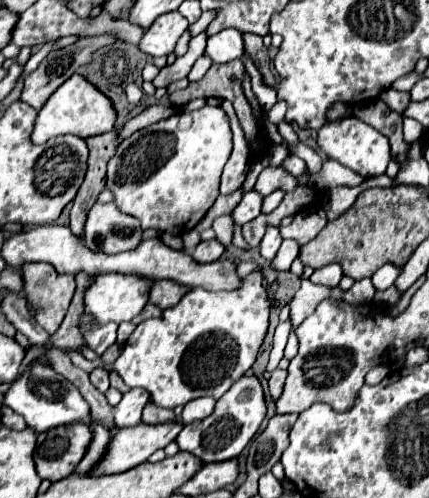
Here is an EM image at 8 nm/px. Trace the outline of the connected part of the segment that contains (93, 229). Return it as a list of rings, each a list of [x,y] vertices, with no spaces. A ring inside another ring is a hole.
[[[94,203],[84,223],[84,243],[102,253],[134,249],[142,241],[138,219],[114,207],[114,203]]]

